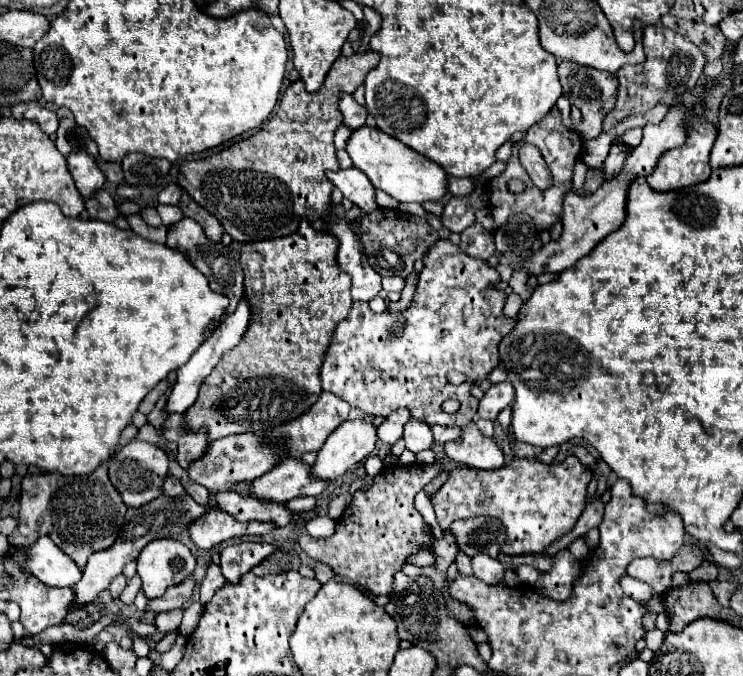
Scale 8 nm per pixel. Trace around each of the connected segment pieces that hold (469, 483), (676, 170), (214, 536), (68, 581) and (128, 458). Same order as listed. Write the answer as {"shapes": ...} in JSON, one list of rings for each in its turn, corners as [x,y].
{"shapes":[[[[566,456],[560,464],[516,458],[498,470],[476,470],[456,466],[444,486],[430,496],[436,520],[448,530],[454,520],[472,516],[492,516],[506,526],[504,554],[542,554],[556,538],[568,534],[586,506],[586,488],[592,474],[576,456]]],[[[696,112],[696,116],[692,116],[692,120],[688,120],[688,140],[684,142],[684,146],[680,148],[672,148],[666,152],[666,156],[662,156],[662,160],[658,160],[656,164],[656,172],[652,172],[652,176],[648,176],[648,184],[654,190],[666,192],[666,190],[676,190],[676,188],[684,188],[684,186],[694,186],[698,182],[704,182],[710,178],[710,164],[708,164],[708,154],[714,146],[716,140],[716,126],[712,122],[708,122],[702,114]]],[[[210,510],[204,516],[196,518],[192,522],[192,526],[188,528],[188,534],[192,538],[192,542],[202,548],[202,550],[210,550],[212,546],[236,538],[236,536],[244,536],[244,534],[266,534],[272,532],[274,526],[272,524],[260,524],[260,522],[238,522],[236,518],[232,518],[230,514],[222,512],[222,510]]],[[[40,536],[34,546],[24,548],[24,554],[24,570],[46,586],[74,586],[82,578],[80,568],[48,536]]],[[[132,440],[112,456],[108,470],[110,470],[110,480],[114,488],[120,492],[124,504],[140,508],[162,494],[162,478],[168,474],[168,456],[158,446]]]]}

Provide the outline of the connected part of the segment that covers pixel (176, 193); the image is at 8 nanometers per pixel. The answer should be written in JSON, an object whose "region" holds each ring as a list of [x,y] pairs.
{"region":[[[168,184],[168,186],[160,192],[158,202],[160,202],[160,204],[178,204],[180,196],[182,196],[182,188],[180,188],[178,184]]]}

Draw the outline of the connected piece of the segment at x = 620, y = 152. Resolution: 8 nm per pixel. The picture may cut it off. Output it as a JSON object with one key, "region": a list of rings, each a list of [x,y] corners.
{"region":[[[622,142],[618,146],[612,146],[612,152],[608,154],[608,160],[604,160],[604,168],[600,168],[600,172],[604,174],[604,180],[612,180],[612,176],[616,176],[620,172],[626,158],[628,158],[628,152],[624,150]]]}

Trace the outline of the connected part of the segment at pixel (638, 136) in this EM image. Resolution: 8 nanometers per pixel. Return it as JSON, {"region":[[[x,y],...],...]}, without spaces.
{"region":[[[636,127],[630,129],[621,136],[615,137],[612,142],[612,145],[615,145],[618,142],[623,141],[626,144],[631,145],[632,148],[635,148],[640,144],[642,140],[642,134],[643,134],[642,131],[643,131],[642,127]]]}

